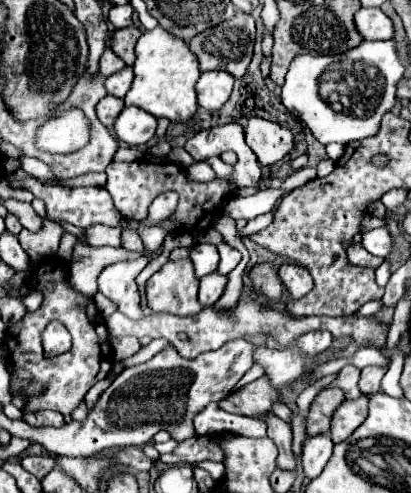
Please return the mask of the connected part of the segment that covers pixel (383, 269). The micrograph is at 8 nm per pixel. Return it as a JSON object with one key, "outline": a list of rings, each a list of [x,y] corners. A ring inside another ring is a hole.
{"outline":[[[384,260],[384,262],[375,270],[375,276],[377,284],[381,287],[385,287],[391,276],[390,262]]]}

